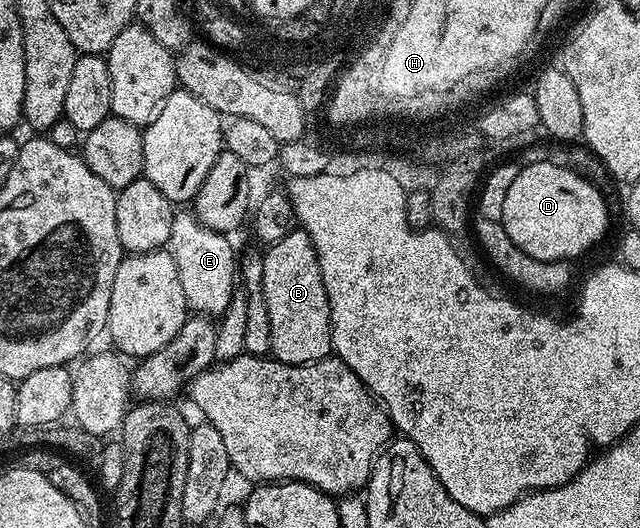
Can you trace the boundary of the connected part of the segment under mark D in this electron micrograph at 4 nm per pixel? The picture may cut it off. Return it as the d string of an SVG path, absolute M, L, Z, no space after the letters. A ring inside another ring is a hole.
M538 158L535 164L530 164L527 168L519 167L514 174L512 186L508 186L508 190L504 194L504 202L500 209L500 219L504 230L508 230L508 238L512 238L512 242L516 242L516 246L520 246L520 250L524 250L526 254L532 254L532 258L540 258L541 260L568 260L577 261L577 256L582 256L589 250L593 244L598 244L602 240L602 235L606 232L606 200L603 193L596 186L592 186L580 174L576 174L572 170L564 170L564 166L552 166L552 162L548 162L544 158Z

